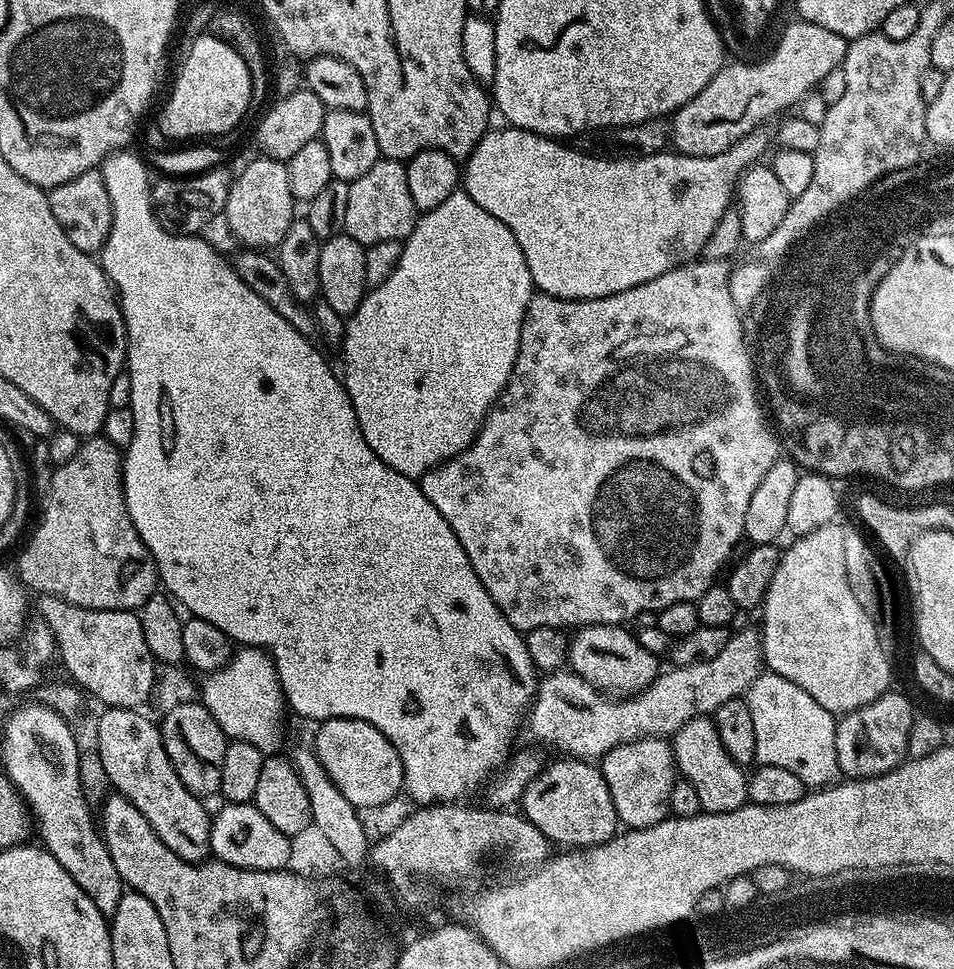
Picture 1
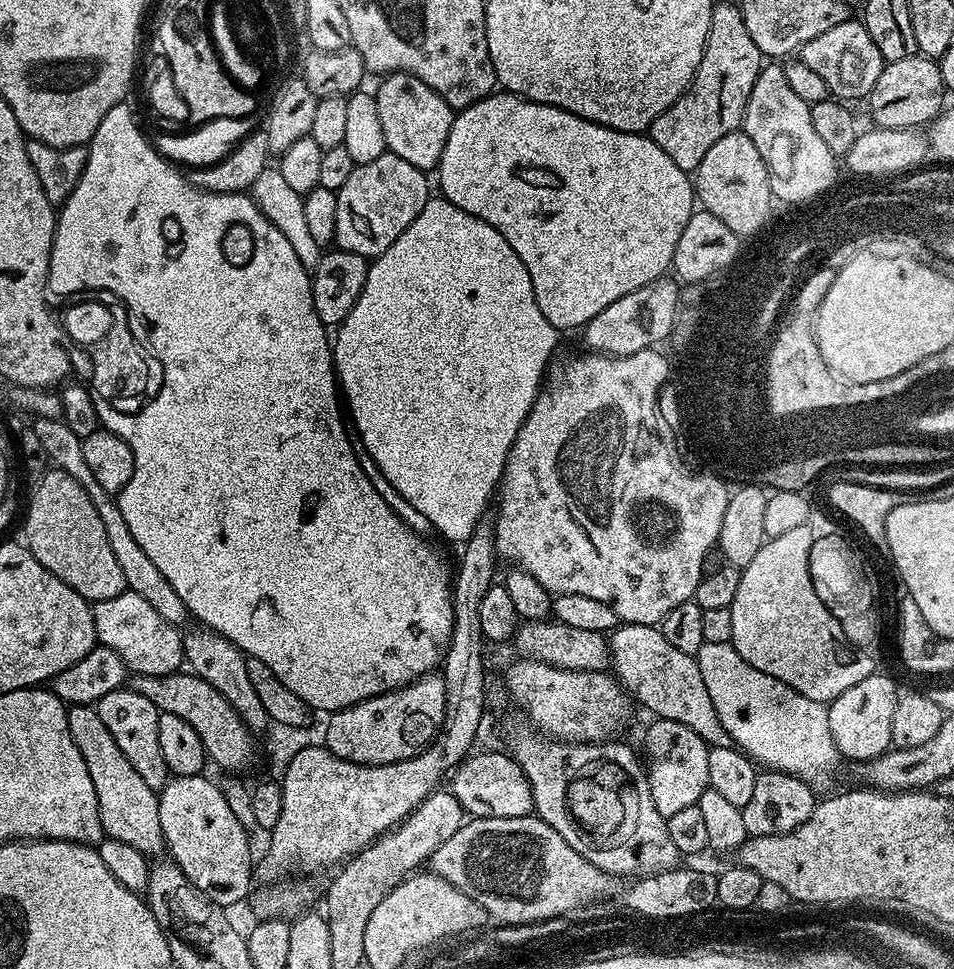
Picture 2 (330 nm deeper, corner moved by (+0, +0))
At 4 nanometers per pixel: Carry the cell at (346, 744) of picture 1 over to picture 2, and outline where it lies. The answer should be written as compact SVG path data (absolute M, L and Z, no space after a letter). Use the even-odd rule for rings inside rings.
M440 674L420 677L404 688L395 688L393 692L383 692L380 696L371 696L369 700L359 700L354 706L332 713L330 726L327 727L323 747L338 758L355 764L389 764L414 758L422 749L427 748L436 738L436 733L444 726L446 714L446 686Z

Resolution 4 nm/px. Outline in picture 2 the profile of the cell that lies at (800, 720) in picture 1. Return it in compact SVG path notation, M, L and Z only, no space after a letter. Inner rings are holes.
M731 643L704 644L695 658L698 670L702 670L702 682L706 682L710 702L714 702L714 710L718 710L718 718L722 726L726 726L735 747L751 756L757 765L802 778L813 789L831 786L832 771L842 764L842 757L834 746L834 734L830 734L830 718L825 705L814 702L814 698L806 698L806 694L798 694L798 690L786 686L786 682L778 682L778 678L770 678L770 674L762 674L762 670L754 670Z

